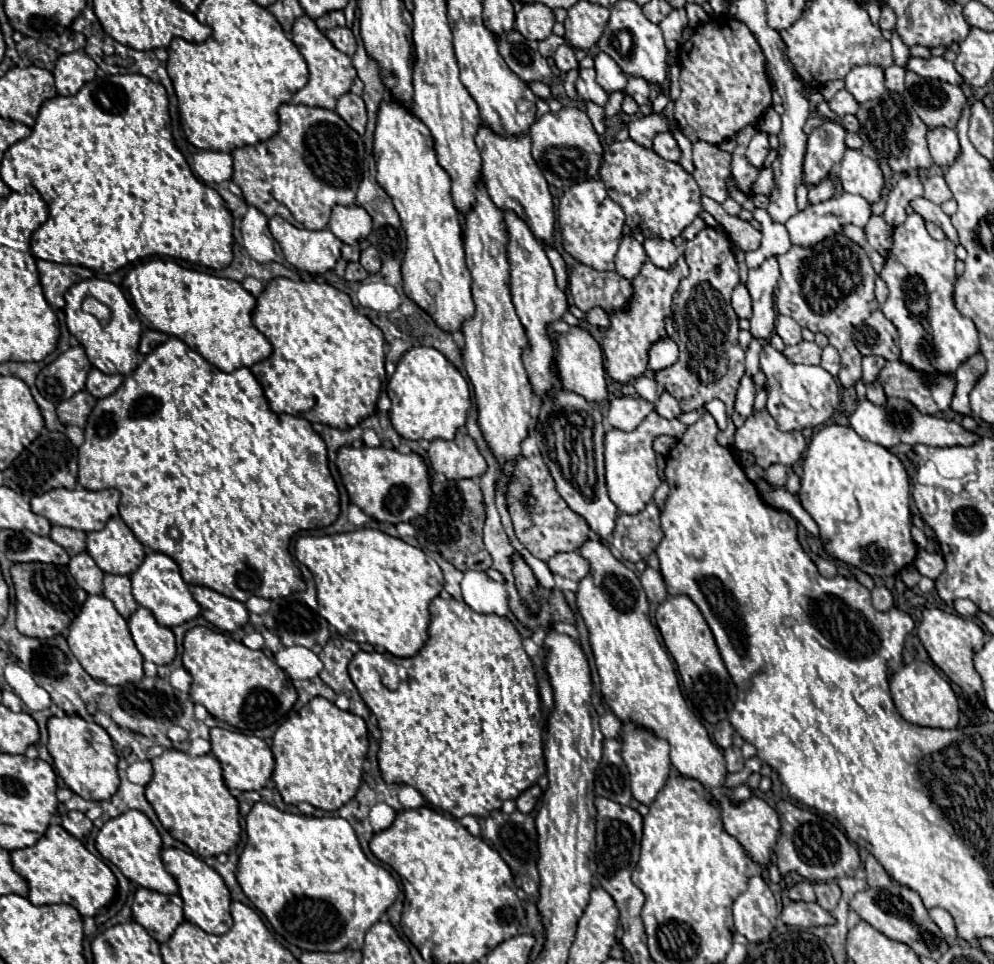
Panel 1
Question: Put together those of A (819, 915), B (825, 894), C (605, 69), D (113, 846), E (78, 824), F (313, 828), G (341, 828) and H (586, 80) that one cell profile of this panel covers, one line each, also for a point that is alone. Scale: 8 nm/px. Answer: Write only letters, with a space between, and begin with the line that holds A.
A
B
C
D
E
F G
H

